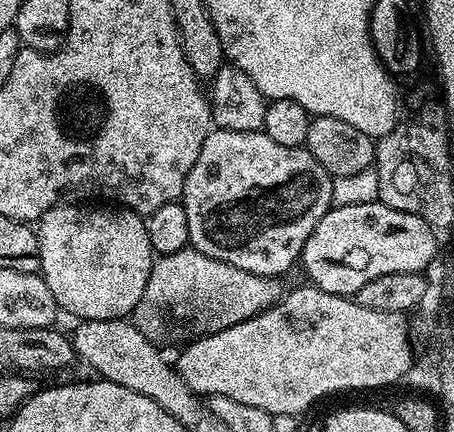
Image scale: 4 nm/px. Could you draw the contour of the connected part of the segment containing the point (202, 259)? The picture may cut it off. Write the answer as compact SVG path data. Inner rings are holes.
M191 246L174 254L157 255L152 262L150 282L146 282L144 297L140 300L138 327L149 340L159 341L160 331L164 328L164 315L173 308L184 316L192 316L196 312L198 323L205 324L208 332L217 332L271 308L282 296L276 284L279 283L273 277L255 276L246 270L238 270Z

